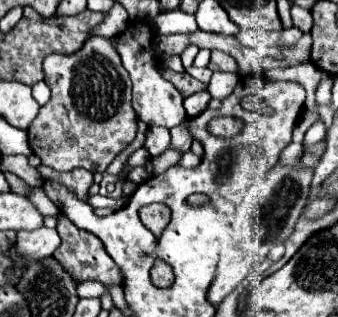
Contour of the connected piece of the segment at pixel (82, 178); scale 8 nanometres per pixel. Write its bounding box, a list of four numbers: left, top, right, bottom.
[38,167,92,199]

